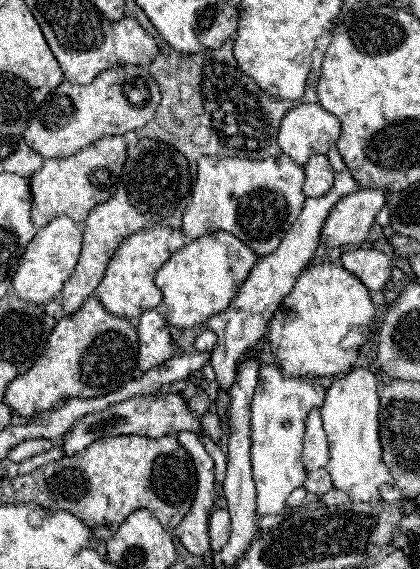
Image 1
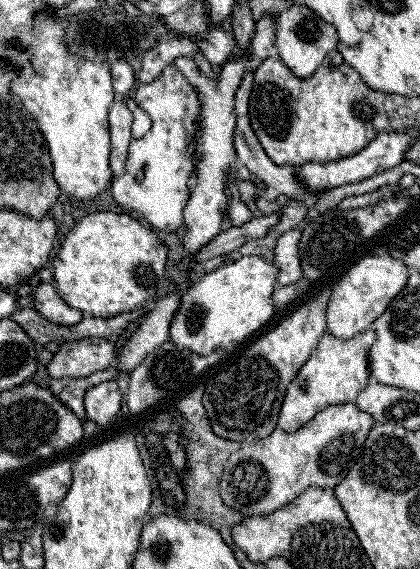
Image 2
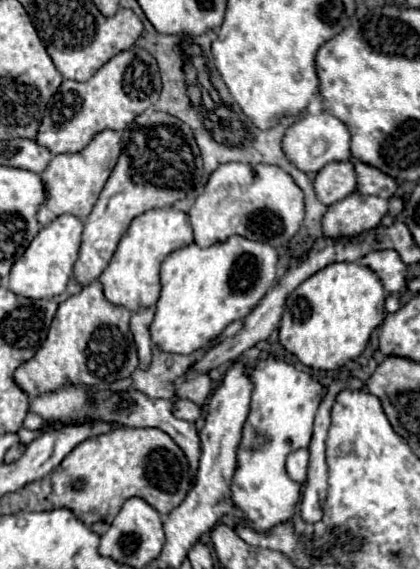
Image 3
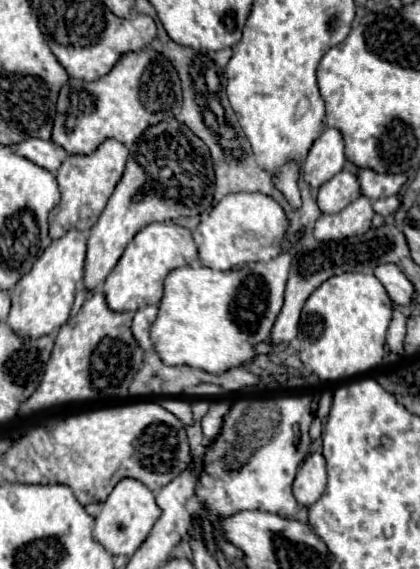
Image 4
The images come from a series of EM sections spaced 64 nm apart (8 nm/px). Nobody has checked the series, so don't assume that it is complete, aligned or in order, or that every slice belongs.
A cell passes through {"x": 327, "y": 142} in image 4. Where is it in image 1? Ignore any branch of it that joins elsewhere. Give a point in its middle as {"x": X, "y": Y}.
{"x": 309, "y": 130}

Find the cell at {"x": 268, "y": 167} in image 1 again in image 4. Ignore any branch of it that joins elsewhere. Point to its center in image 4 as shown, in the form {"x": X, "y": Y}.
{"x": 248, "y": 228}

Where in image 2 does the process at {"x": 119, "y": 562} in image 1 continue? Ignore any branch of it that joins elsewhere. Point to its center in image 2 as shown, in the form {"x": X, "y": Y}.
{"x": 302, "y": 37}

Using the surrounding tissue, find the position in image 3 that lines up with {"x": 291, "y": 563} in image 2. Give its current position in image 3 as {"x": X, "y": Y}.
{"x": 97, "y": 12}

